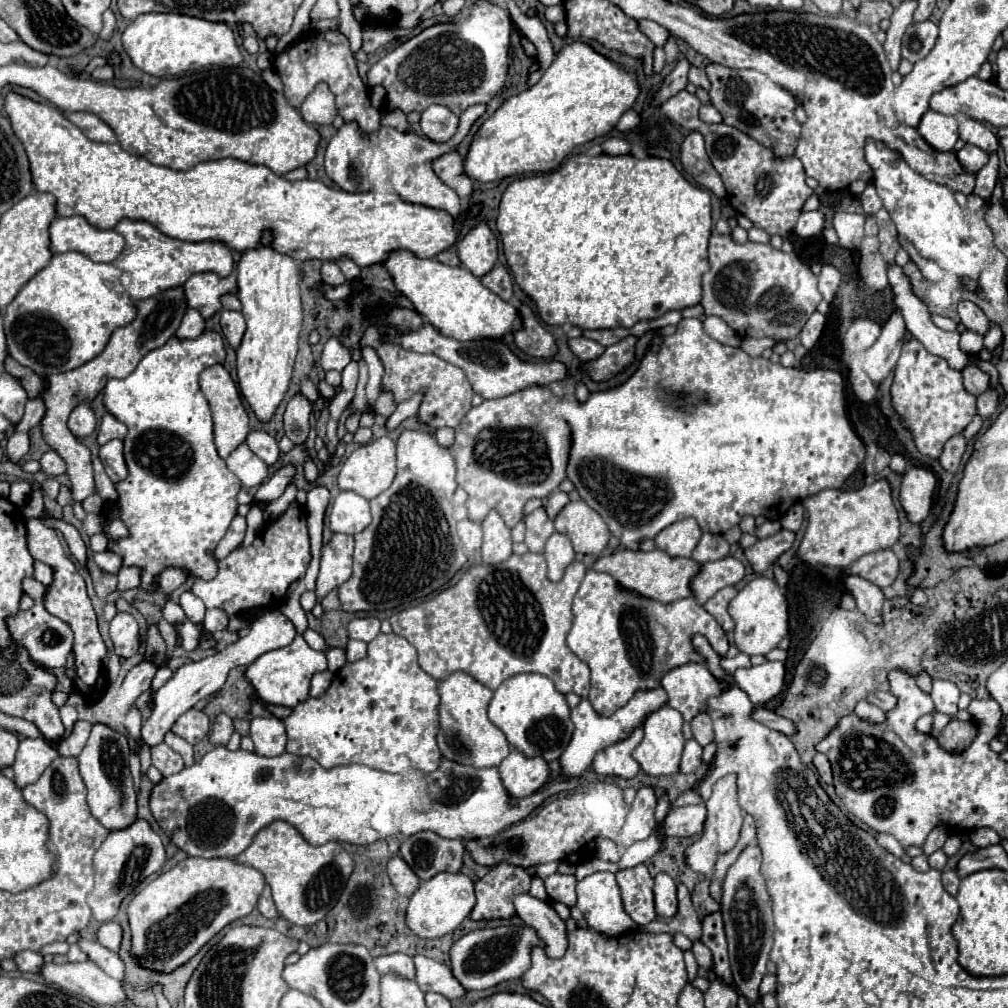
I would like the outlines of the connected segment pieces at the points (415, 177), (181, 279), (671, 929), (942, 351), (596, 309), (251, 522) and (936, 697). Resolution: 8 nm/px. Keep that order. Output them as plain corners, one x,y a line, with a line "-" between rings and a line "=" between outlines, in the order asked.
476,104
476,106
470,106
462,116
460,116
460,126
458,126
458,132
444,144
436,144
424,136
418,136
418,134
412,134
412,132
400,132
396,128
380,128
378,130
378,146
384,150
384,154
388,156
388,166
390,166
390,172
392,172
392,188
394,192
406,200
406,202
412,202
412,204
424,204
424,206
430,206
430,208
440,208
440,210
446,210
450,212
454,218
458,218
458,214
462,212
462,204
460,204
460,198
458,194
446,186
432,170
432,162
434,158
440,158
442,154
448,154
448,152
454,152
458,148
458,144
464,140
464,136
468,134
468,130
472,128
472,124
486,112
486,104
=
120,220
114,230
120,232
128,244
128,250
122,256
118,256
114,264
124,270
122,284
136,302
156,296
166,288
182,286
192,274
198,272
214,272
220,278
226,278
234,270
232,252
224,242
218,240
182,242
162,234
150,222
140,222
140,220
=
678,882
678,912
676,912
676,916
670,922
661,922
655,919
646,924
644,928
640,928
640,930
652,932
652,934
660,934
660,932
676,934
676,932
682,932
690,940
700,940
700,932
702,932
700,930
700,920
696,916
694,906
692,906
688,888
682,882
=
892,264
892,266
888,268
888,280
890,280
890,286
892,286
892,290
894,290
894,302
896,302
896,306
902,310
904,320
906,320
906,328
908,328
908,332
912,334
912,338
916,338
916,340
918,340
918,342
920,342
920,344
922,344
930,354
944,358
952,370
962,372
968,364
974,364
974,366
978,366
980,370
988,372
988,374
990,374
990,378
992,378
992,384
998,388
1000,396
999,402
1001,403
1005,396
1005,392
1001,386
998,386
996,366
994,366
994,364
990,364
990,362
980,360
980,356
978,356
978,354
966,354
966,352
960,348
960,344
958,344
958,342
960,342
960,334
958,334
958,332
946,332
946,330
942,330
942,328
938,328
936,324
932,324
932,322
930,322
928,306
926,306
924,302
920,302
920,300
912,294
912,290
910,290
910,282
908,282
908,278
902,274
902,268
900,268
898,264
=
572,154
568,160
554,172
532,174
514,180
500,202
497,217
497,232
503,244
504,254
508,266
514,274
518,286
534,300
538,306
540,318
554,326
570,322
582,330
590,328
632,328
640,320
658,318
670,310
684,310
688,306
696,306
702,298
702,274
710,268
708,264
708,238
712,232
711,195
704,188
692,186
670,160
664,158
644,158
638,160
630,154
626,156
586,156
586,154
=
252,506
250,512
248,512
248,516
246,516
246,522
248,522
248,530
246,530
246,536
244,536
244,542
242,542
244,548
248,548
248,546
254,542
254,538
258,536
258,532
260,532
262,526
264,526
262,510
260,510
258,506
=
934,680
934,688
932,688
932,700
936,706
936,712
954,716
958,712
958,698
960,698
960,690
956,688
956,684
946,682
946,680

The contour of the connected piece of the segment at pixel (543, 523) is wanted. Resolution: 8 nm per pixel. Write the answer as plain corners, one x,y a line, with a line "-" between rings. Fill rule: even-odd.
544,506
536,508
532,514
524,518
526,522
526,540
524,544
528,546
530,552
542,552
546,540
554,532
554,522
548,518

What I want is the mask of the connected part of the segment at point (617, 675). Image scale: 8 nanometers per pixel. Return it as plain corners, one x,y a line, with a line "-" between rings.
588,570
580,590
574,596
572,604
572,628
566,636
568,648
588,664
592,672
592,686
588,700
594,706
594,710
602,716
614,714
614,710
626,706
630,698
636,692
642,690
654,690
660,686
660,680
666,672
672,668
690,664
690,662
702,662
706,664
706,658
698,654
698,650
692,644
694,634
704,634
704,638
712,644
714,652
724,658
728,652
728,638
726,632
718,626
718,622
702,608
694,598
684,600
692,602
684,614
688,616
690,624
682,628
682,640
672,640
672,632
668,626
658,622
658,616
654,614
658,606
662,606
658,600
646,598
634,590
622,588
610,574

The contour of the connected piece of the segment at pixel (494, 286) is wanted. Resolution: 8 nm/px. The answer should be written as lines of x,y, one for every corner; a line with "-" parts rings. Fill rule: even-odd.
496,266
494,270
490,270
486,276
480,278
482,284
486,288
490,288
494,294
498,294
502,300
510,300
512,298
512,280
510,274
506,272
504,266

